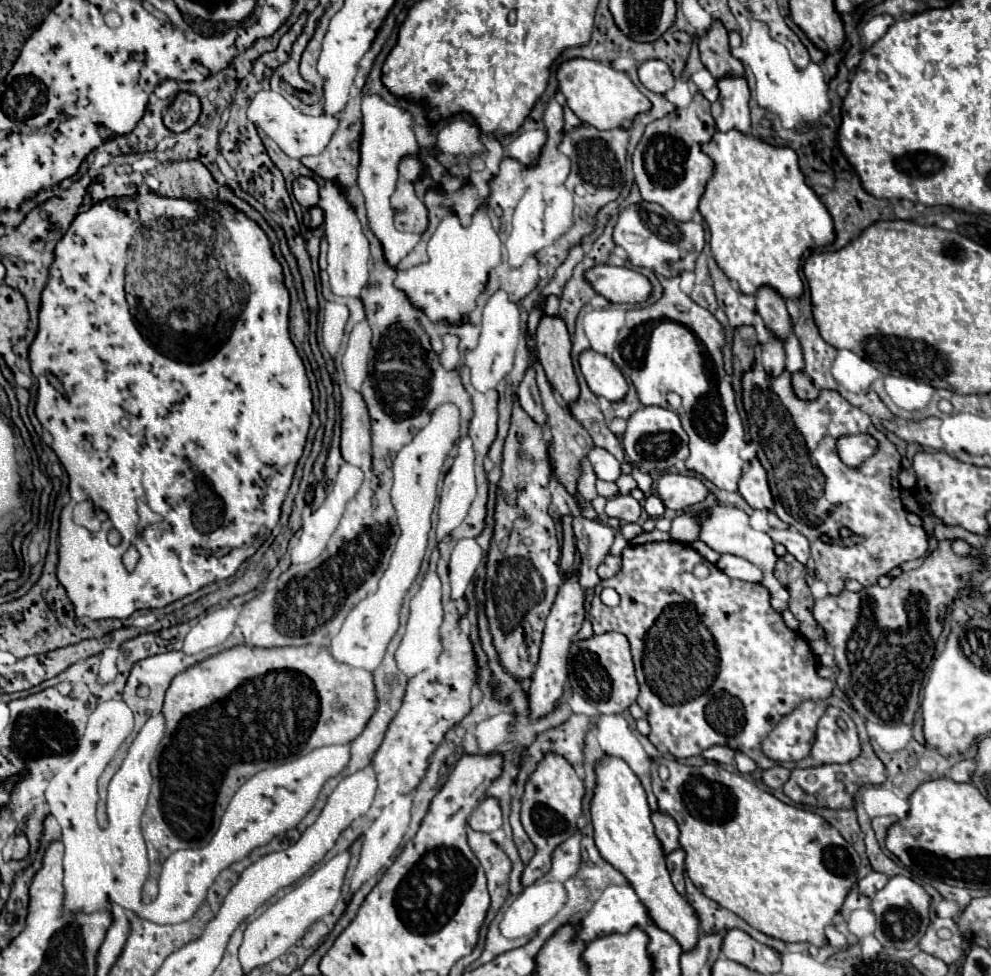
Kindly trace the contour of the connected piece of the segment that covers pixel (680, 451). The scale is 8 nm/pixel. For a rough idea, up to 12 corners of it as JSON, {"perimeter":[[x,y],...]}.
{"perimeter":[[643,407],[623,449],[645,473],[689,457],[677,413]]}

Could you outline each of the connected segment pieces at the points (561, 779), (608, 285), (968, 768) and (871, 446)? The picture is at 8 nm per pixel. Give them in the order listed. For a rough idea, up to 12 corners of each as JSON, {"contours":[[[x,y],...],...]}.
{"contours":[[[561,755],[525,785],[521,823],[535,843],[529,887],[577,831],[585,785]],[[627,267],[587,271],[595,291],[611,303],[643,303],[651,295],[645,275]],[[961,761],[949,771],[955,783],[971,783],[975,763]],[[845,435],[837,447],[843,463],[857,467],[875,453],[871,435]]]}

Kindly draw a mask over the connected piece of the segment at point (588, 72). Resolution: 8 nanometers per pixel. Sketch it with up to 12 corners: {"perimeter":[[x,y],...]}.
{"perimeter":[[571,59],[559,91],[587,125],[623,127],[651,109],[609,63]]}

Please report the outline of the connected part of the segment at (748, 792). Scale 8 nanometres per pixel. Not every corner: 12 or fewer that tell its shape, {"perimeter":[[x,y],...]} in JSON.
{"perimeter":[[653,761],[693,885],[823,947],[859,855],[715,763]]}

